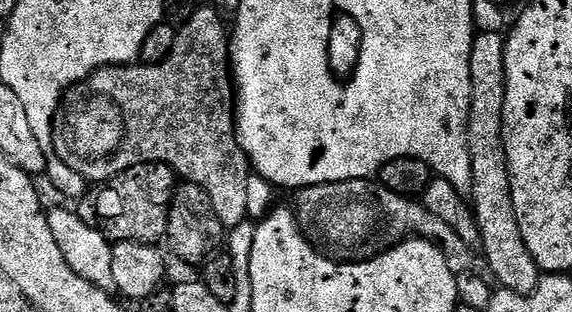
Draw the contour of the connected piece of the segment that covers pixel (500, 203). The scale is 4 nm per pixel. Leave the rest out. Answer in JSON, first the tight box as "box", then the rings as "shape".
{"box":[466,32,540,296],"shape":[[[478,32],[472,42],[472,106],[466,123],[468,150],[472,158],[472,186],[468,191],[468,200],[474,210],[476,226],[480,230],[481,255],[485,259],[489,275],[494,275],[501,287],[527,296],[538,288],[540,269],[532,254],[528,254],[528,246],[524,246],[524,238],[512,210],[508,162],[502,137],[506,93],[505,49],[506,36],[500,32]]]}

